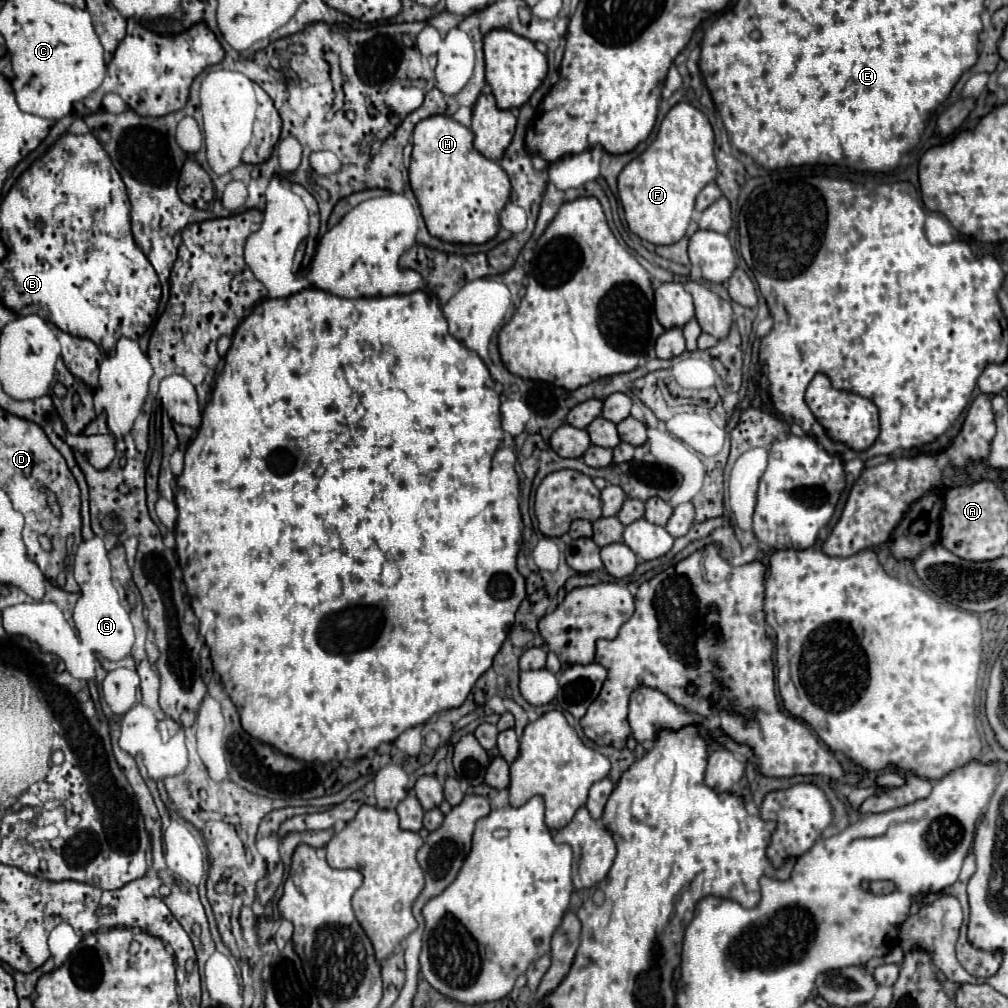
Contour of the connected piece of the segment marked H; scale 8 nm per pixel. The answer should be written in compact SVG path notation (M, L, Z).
M449 116L421 120L413 132L409 180L427 230L443 242L485 244L499 232L499 214L509 202L511 182L499 162L473 152L473 132Z

